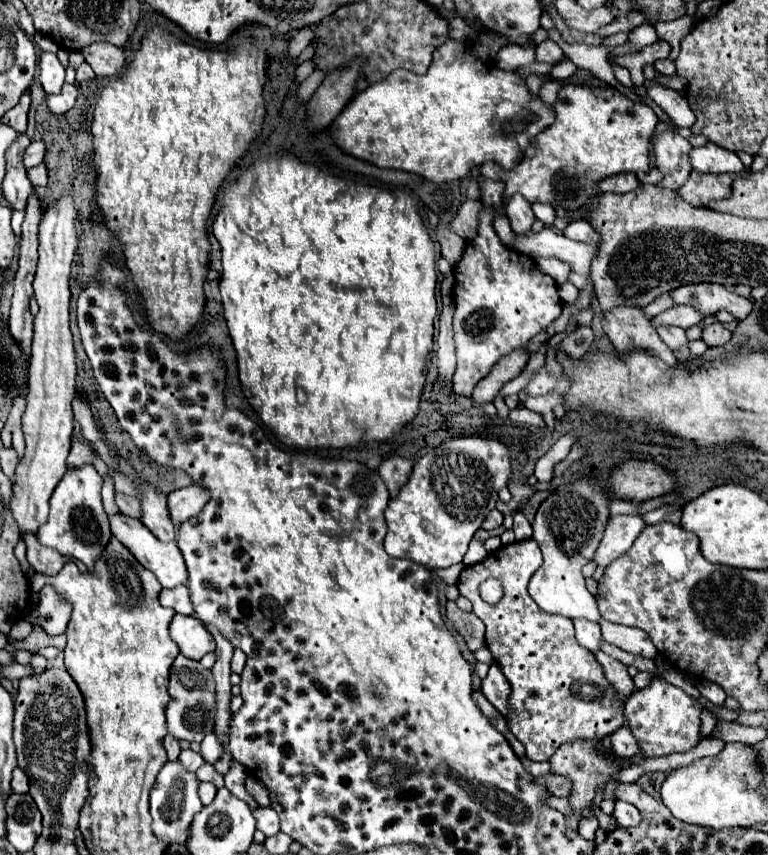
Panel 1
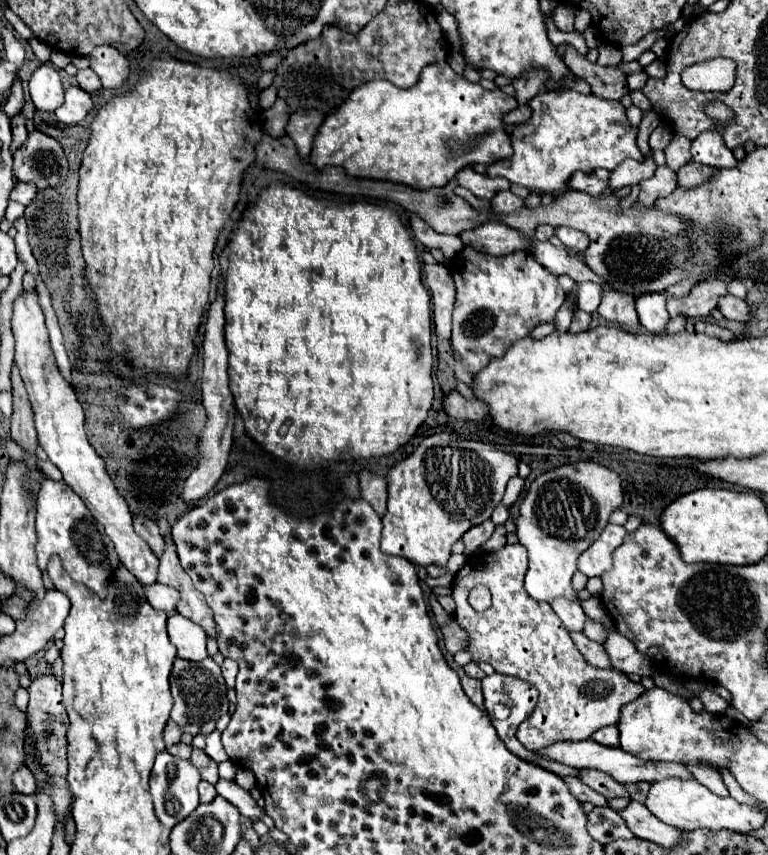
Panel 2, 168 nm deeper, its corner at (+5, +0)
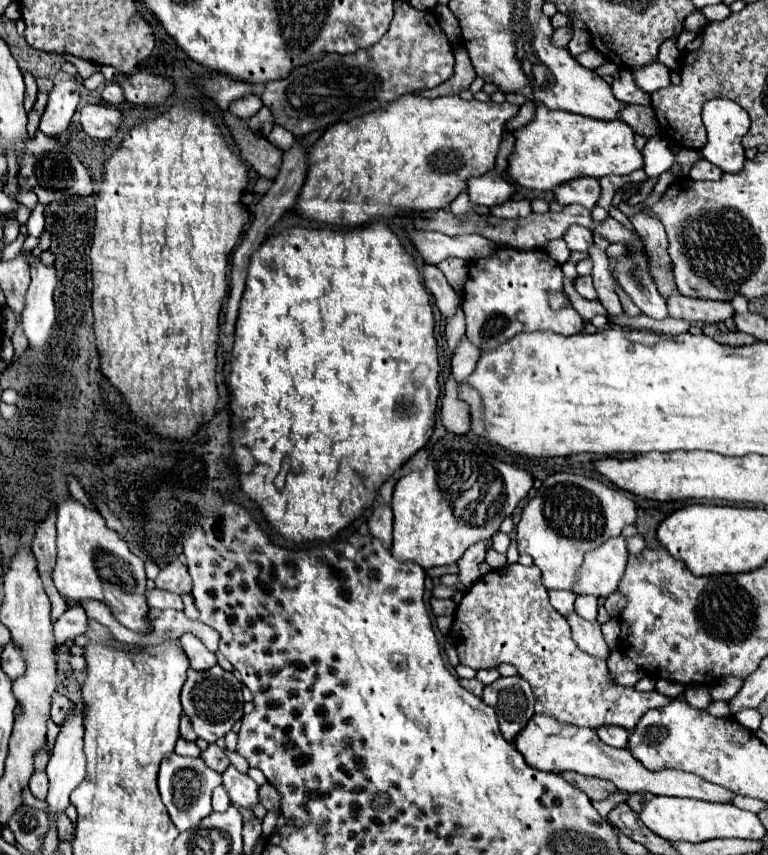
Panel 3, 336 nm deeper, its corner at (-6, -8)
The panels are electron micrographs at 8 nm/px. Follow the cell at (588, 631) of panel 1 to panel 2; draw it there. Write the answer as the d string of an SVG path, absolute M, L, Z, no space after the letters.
M562 597L562 599L554 599L550 605L552 605L554 613L562 619L562 623L564 623L566 629L570 629L570 631L582 631L586 615L584 615L584 609L580 607L580 603L574 603L574 601Z

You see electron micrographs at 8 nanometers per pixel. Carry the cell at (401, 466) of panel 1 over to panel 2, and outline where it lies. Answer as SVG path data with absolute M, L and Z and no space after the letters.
M362 471L362 475L360 475L360 495L364 495L362 499L366 499L368 503L372 503L378 517L384 517L386 499L388 499L386 479L384 477L372 475L370 471Z

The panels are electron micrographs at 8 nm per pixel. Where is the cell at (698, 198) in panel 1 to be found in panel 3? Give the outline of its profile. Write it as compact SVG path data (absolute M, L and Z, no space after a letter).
M699 159L699 161L693 165L691 173L689 173L689 177L691 177L693 181L701 181L701 179L717 181L717 179L721 179L721 175L723 175L723 171L721 171L719 167L715 167L715 165L711 165L711 163L705 161L705 159Z

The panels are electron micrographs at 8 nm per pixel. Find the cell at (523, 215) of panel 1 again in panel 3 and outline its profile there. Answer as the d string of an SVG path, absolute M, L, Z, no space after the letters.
M527 199L523 201L505 201L503 205L495 205L491 207L491 215L495 217L503 217L503 219L517 219L517 217L527 217L531 213L531 205Z

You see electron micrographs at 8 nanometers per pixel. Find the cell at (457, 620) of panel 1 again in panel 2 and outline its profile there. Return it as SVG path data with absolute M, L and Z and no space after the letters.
M454 617L446 625L442 625L440 631L444 635L444 645L450 655L454 655L466 647L466 631L456 623Z

